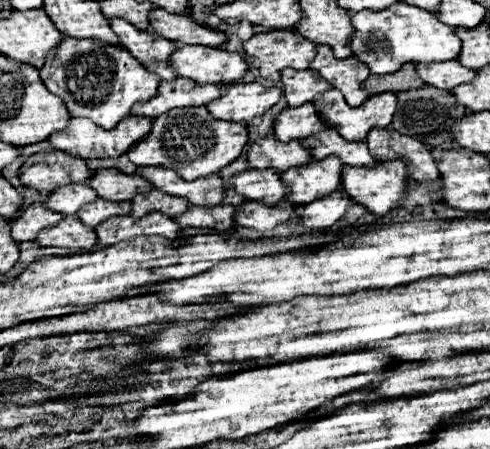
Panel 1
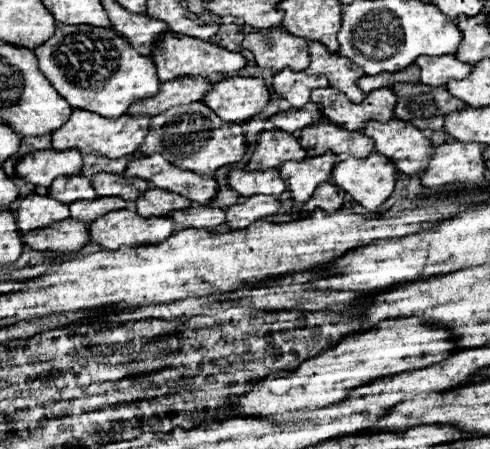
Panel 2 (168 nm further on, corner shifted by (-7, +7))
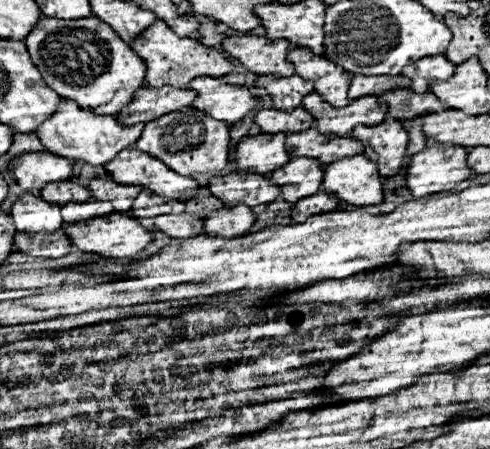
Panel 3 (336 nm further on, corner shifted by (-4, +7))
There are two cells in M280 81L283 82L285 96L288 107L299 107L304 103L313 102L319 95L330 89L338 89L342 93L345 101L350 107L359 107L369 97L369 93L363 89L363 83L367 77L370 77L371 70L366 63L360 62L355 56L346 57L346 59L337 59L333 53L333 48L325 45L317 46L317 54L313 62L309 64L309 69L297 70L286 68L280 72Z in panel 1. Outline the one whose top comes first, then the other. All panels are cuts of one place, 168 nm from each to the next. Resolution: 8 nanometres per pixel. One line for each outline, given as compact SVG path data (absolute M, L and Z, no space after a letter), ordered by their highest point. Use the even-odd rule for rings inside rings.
M318 45L309 69L321 75L332 88L338 89L350 107L359 107L369 97L369 93L363 89L363 83L370 77L371 70L358 57L337 59L332 47Z
M286 68L280 74L288 107L299 107L304 103L313 102L319 95L332 89L329 82L311 69Z

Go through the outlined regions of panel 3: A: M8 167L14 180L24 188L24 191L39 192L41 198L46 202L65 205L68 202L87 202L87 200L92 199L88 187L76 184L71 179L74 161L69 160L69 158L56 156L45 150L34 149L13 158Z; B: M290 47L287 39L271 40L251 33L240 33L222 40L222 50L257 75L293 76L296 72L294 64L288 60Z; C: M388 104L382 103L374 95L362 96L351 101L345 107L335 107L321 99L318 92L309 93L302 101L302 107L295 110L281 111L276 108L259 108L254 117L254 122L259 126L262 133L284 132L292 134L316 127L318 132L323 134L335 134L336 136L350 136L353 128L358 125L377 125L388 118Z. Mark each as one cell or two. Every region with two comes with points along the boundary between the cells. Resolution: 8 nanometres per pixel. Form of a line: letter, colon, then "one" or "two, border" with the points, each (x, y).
A: two, border (70, 179), (49, 181), (38, 191)
B: one
C: two, border (301, 107), (304, 107), (312, 115), (316, 126)

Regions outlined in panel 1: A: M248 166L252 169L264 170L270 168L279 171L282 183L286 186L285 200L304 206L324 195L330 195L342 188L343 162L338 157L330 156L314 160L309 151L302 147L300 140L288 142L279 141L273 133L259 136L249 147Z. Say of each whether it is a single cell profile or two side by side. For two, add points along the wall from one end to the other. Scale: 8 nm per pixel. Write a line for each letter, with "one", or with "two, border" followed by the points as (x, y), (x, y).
A: two, border (313, 160), (299, 166), (290, 167), (280, 174)

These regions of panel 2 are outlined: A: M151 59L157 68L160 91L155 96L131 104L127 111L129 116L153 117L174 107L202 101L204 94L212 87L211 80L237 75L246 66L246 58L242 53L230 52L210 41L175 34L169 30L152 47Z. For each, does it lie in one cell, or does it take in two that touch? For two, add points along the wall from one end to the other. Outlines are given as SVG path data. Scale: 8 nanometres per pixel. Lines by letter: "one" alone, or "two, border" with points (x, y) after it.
A: two, border (210, 80), (199, 75), (184, 75), (161, 83)

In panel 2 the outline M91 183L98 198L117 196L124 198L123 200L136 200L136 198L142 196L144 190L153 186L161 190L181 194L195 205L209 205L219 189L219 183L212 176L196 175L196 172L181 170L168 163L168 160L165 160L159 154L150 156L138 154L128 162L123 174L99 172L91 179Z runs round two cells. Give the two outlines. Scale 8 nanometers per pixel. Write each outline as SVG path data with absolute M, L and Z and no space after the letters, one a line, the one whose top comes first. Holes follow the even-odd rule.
M159 154L134 156L123 176L142 178L155 188L181 194L195 205L209 205L219 189L219 183L212 176L181 170Z
M99 172L91 179L92 187L96 191L96 197L105 198L117 196L123 200L136 200L142 196L144 190L152 187L142 178L127 178L123 174Z

